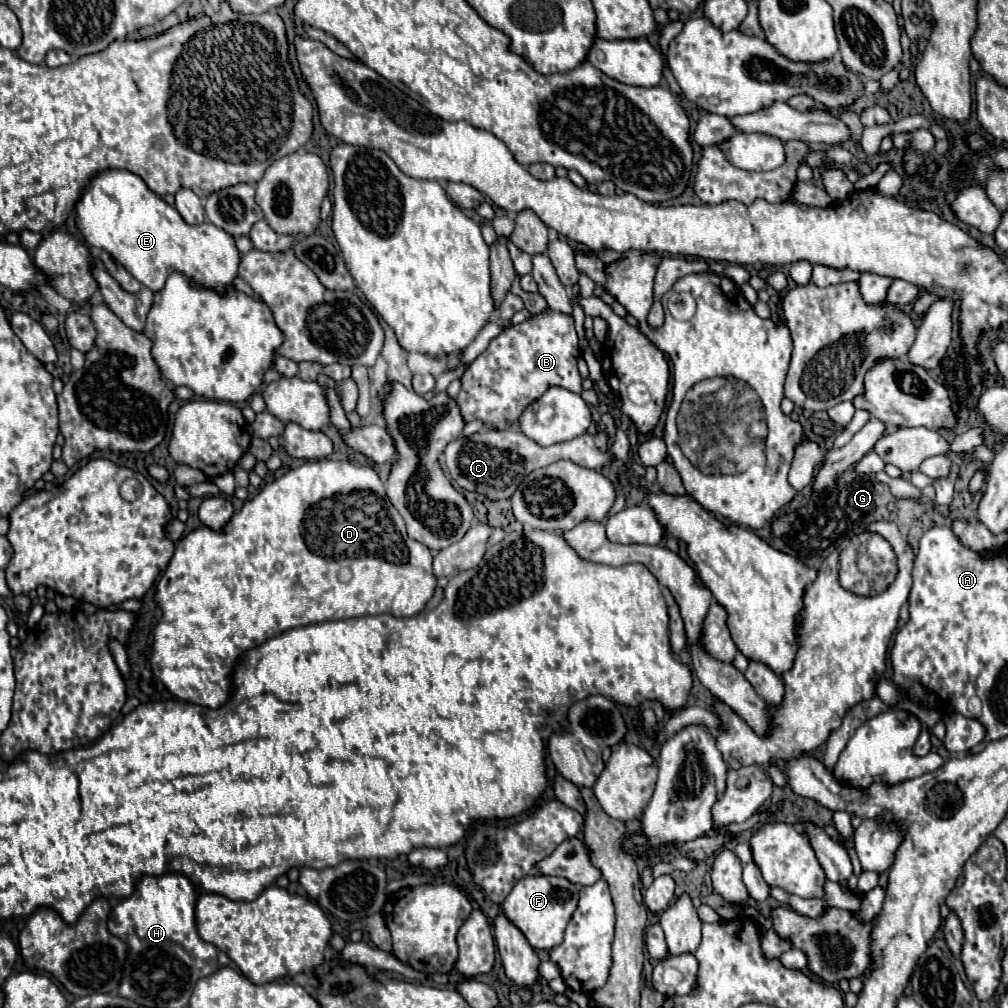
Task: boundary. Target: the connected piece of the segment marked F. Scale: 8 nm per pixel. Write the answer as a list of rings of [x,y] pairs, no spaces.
[[[525,875],[503,901],[503,913],[523,931],[533,949],[553,949],[563,943],[565,927],[577,907],[579,887],[563,877],[551,875]]]

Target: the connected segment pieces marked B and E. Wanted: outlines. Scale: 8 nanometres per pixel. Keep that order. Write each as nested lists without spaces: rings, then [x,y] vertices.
[[[547,311],[529,317],[521,325],[509,325],[489,347],[469,365],[461,377],[461,391],[457,403],[465,421],[481,419],[495,429],[511,425],[521,411],[539,399],[551,385],[561,385],[573,393],[583,391],[583,379],[577,369],[579,339],[573,317],[565,313]]]
[[[107,169],[91,177],[75,205],[75,223],[91,247],[113,255],[141,285],[159,291],[175,271],[185,273],[201,287],[223,291],[233,285],[239,267],[239,251],[233,237],[213,223],[187,225],[173,205],[167,205],[147,183],[123,169]]]

